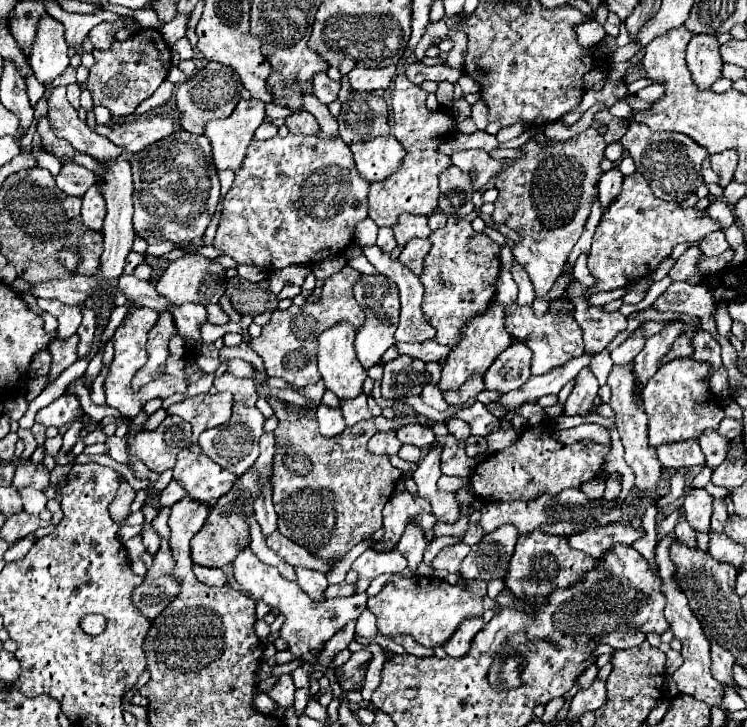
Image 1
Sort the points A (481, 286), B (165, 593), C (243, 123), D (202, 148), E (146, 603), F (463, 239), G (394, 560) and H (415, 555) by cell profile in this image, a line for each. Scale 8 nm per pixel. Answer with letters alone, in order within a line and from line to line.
A F
B E
C
D
G
H

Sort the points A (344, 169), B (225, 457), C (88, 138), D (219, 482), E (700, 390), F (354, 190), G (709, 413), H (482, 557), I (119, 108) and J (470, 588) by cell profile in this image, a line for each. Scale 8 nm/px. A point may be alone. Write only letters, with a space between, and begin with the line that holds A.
A F
B
C
D
E G
H
I
J

